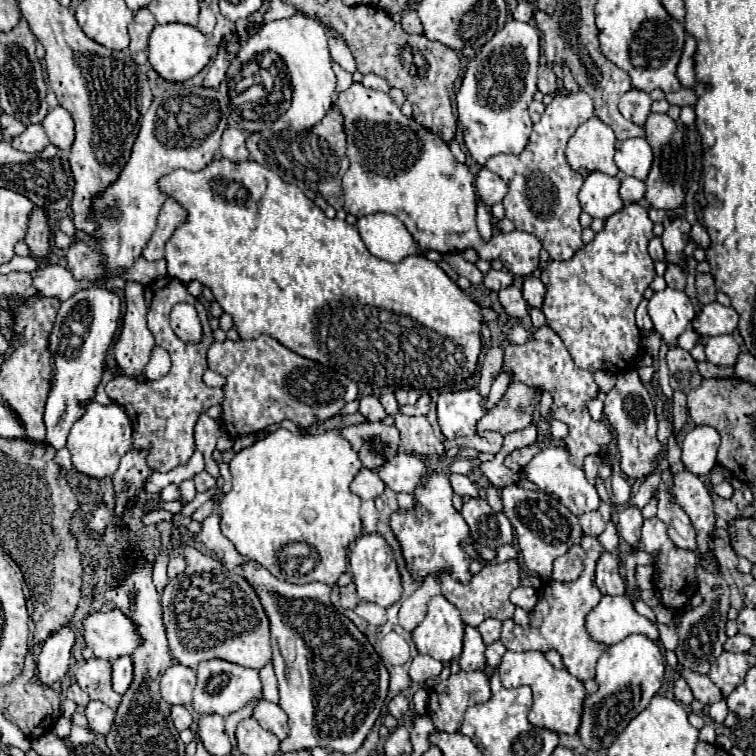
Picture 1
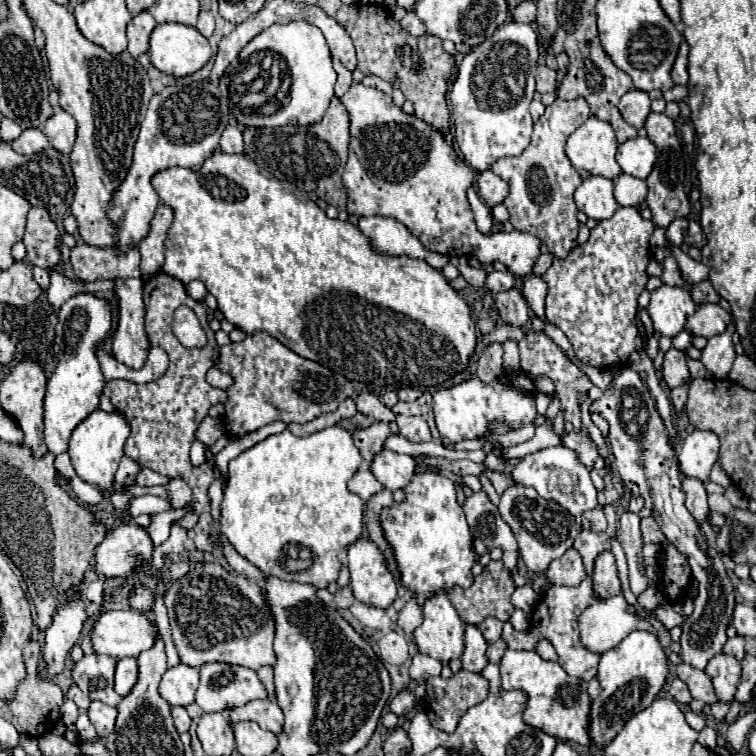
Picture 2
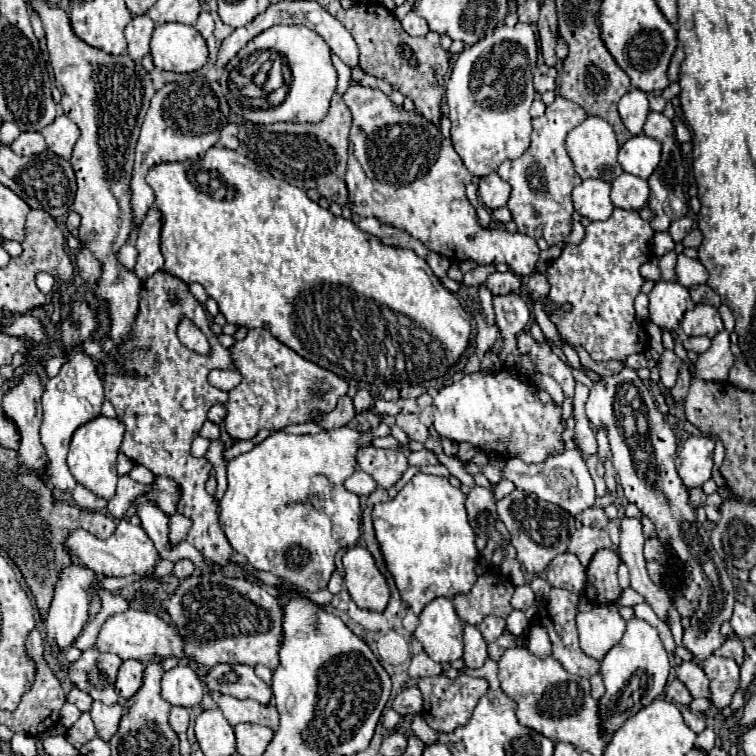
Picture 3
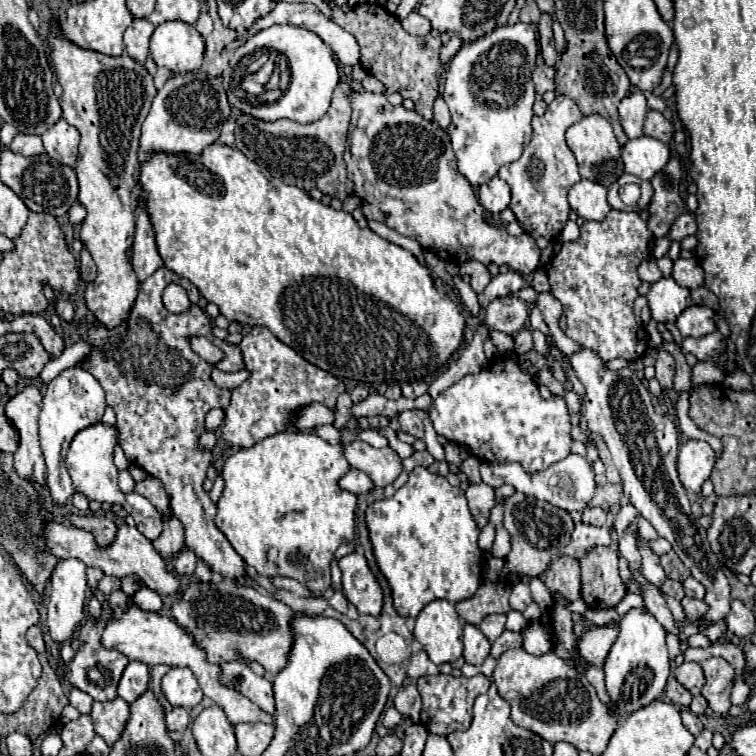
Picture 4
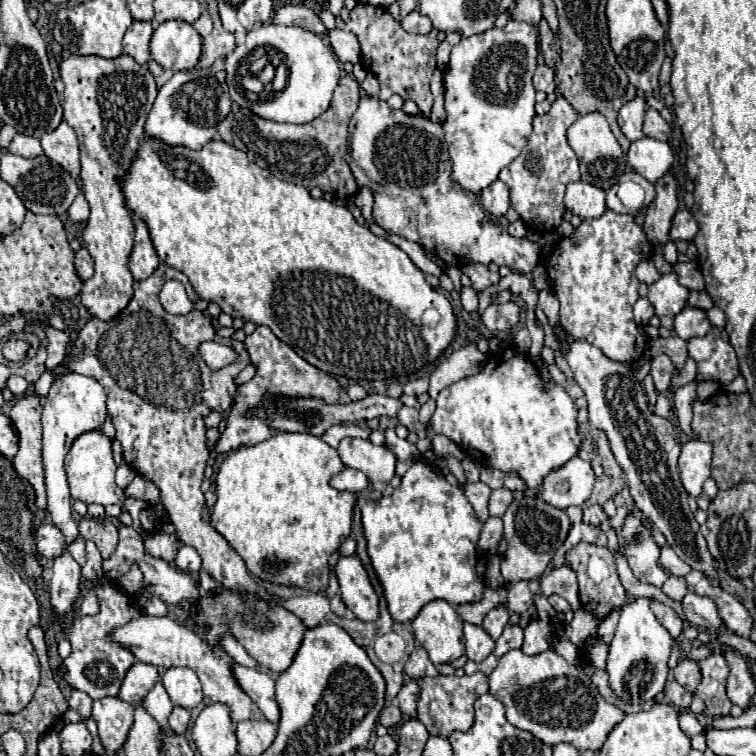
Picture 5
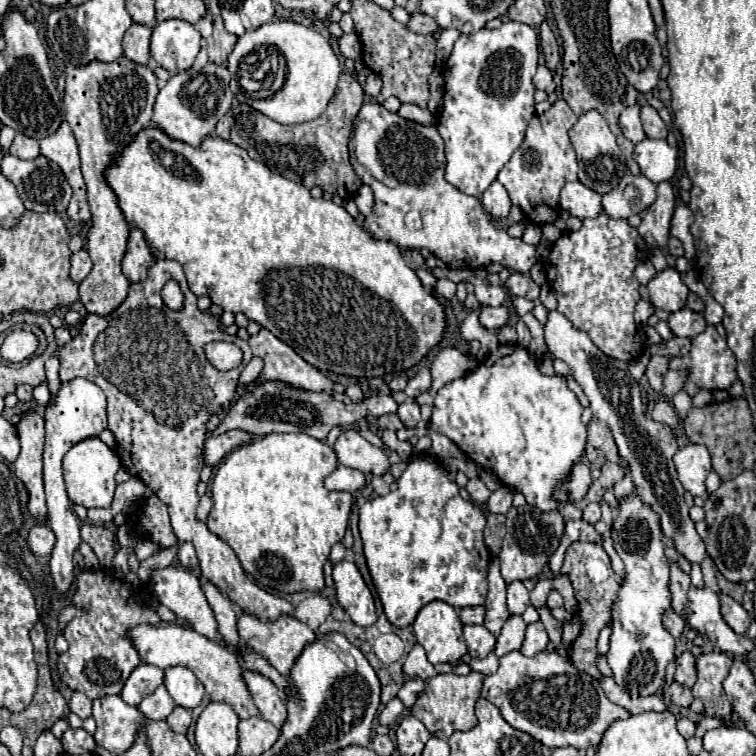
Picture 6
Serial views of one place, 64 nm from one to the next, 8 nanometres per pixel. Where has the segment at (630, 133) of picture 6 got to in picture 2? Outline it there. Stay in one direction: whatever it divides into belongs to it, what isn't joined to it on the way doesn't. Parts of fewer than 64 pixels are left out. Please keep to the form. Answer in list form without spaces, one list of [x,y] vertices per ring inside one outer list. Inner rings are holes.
[[[628,90],[622,98],[620,98],[620,104],[618,104],[618,110],[622,114],[622,118],[632,124],[634,128],[642,128],[648,114],[650,114],[650,98],[646,92],[642,90]]]

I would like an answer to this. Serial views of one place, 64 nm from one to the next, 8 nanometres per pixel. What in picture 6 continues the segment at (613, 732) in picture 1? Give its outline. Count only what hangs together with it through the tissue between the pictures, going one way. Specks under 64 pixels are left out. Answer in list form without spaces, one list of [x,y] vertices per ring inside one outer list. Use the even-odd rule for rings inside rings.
[[[628,496],[618,504],[618,516],[612,526],[612,540],[618,556],[622,558],[626,566],[626,580],[620,586],[618,602],[612,606],[612,638],[610,638],[610,650],[608,650],[608,666],[612,668],[614,682],[628,690],[632,696],[652,696],[656,694],[664,684],[664,672],[666,664],[674,658],[674,638],[664,630],[662,626],[662,614],[670,608],[670,590],[668,590],[668,578],[670,578],[670,564],[664,558],[664,542],[660,532],[660,518],[652,508],[640,504],[636,496]]]

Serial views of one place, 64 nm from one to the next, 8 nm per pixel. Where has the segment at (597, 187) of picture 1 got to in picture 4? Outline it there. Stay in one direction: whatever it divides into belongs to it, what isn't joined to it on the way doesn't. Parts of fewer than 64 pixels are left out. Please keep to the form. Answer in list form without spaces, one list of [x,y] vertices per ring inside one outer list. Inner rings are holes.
[[[580,180],[570,188],[568,200],[572,210],[584,220],[604,220],[606,214],[612,210],[606,200],[606,194],[606,186],[592,180]]]

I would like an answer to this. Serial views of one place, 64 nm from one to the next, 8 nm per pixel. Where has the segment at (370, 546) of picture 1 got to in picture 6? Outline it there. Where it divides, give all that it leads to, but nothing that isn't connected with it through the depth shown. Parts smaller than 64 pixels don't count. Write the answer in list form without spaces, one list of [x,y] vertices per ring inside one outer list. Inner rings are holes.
[[[350,560],[334,564],[334,582],[338,602],[350,614],[352,622],[360,626],[372,626],[378,620],[374,596],[356,564]]]

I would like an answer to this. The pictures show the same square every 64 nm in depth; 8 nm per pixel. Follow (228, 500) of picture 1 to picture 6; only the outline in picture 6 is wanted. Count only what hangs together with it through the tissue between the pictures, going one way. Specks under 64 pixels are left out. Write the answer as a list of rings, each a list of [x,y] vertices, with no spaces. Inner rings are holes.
[[[300,432],[300,434],[268,434],[260,442],[244,444],[220,464],[212,482],[214,508],[208,514],[208,528],[220,534],[236,552],[246,574],[252,574],[260,586],[276,592],[320,592],[324,588],[324,562],[330,548],[342,542],[352,510],[350,492],[334,492],[324,488],[324,478],[336,469],[336,453],[332,447]]]

